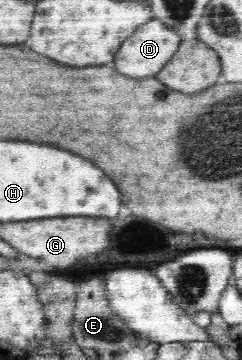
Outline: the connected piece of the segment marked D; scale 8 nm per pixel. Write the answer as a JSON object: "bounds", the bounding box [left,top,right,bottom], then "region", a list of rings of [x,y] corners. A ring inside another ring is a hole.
{"bounds":[115,19,183,78],"region":[[[151,19],[123,42],[115,56],[117,72],[131,78],[153,76],[171,60],[182,40],[183,36],[177,31],[157,19]]]}

